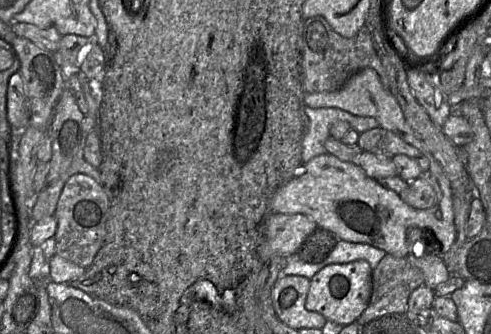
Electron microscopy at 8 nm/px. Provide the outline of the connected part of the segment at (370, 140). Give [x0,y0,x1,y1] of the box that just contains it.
[358,126,429,175]

